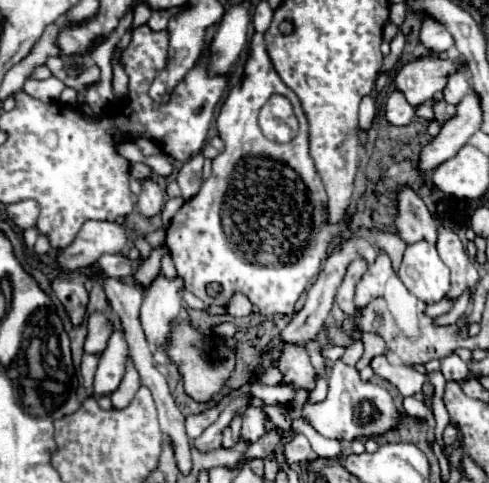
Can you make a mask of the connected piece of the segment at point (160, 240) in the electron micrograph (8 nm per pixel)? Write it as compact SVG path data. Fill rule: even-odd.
M158 227L158 229L152 231L152 233L146 233L144 239L146 239L154 249L158 249L158 247L166 247L166 245L164 245L164 227Z

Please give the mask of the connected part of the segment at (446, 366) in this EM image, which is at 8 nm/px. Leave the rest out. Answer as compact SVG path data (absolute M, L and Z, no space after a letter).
M452 353L450 357L446 357L442 361L442 375L448 379L448 381L456 381L456 383L464 383L470 375L470 369L468 365L456 355Z

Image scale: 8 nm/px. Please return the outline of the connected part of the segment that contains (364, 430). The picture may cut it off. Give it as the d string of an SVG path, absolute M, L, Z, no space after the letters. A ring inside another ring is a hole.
M342 361L334 363L334 369L328 375L328 395L320 403L306 403L302 411L302 419L306 419L320 435L328 439L344 439L352 441L354 437L370 437L374 433L386 433L394 429L398 413L394 407L394 401L390 399L390 393L370 381L362 381L358 371L350 365L344 365Z

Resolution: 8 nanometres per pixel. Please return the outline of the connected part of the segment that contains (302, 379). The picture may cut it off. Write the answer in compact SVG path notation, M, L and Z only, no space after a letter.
M278 345L282 349L278 367L284 373L284 383L294 383L296 389L308 389L310 393L315 385L315 372L308 351L300 345Z

